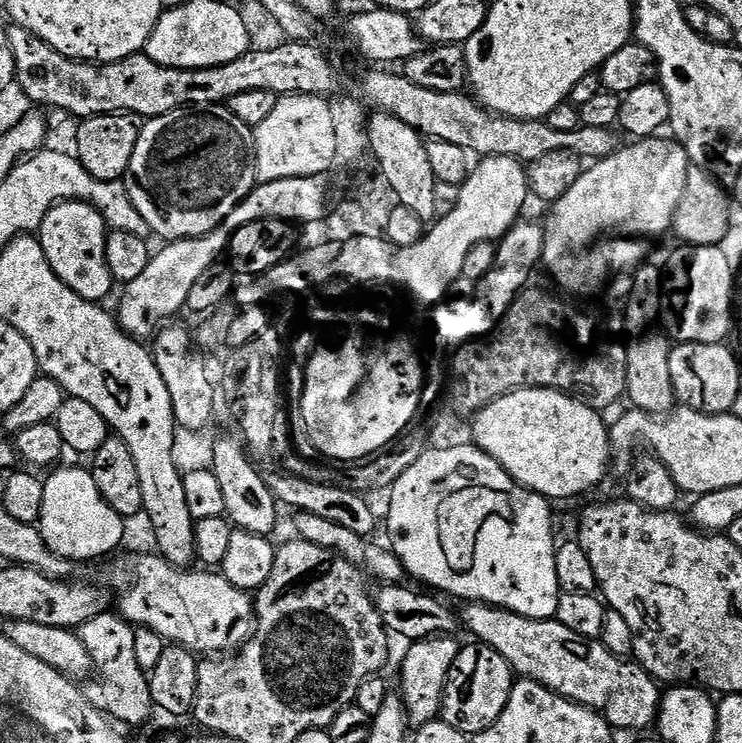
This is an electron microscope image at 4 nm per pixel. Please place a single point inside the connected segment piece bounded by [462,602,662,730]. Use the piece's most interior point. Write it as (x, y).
(582, 670)

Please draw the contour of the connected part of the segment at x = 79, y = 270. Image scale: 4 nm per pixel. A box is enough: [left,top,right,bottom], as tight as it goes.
[39,200,114,302]

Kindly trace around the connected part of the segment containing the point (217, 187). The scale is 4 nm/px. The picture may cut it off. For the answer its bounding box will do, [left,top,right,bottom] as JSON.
[126,104,258,242]

